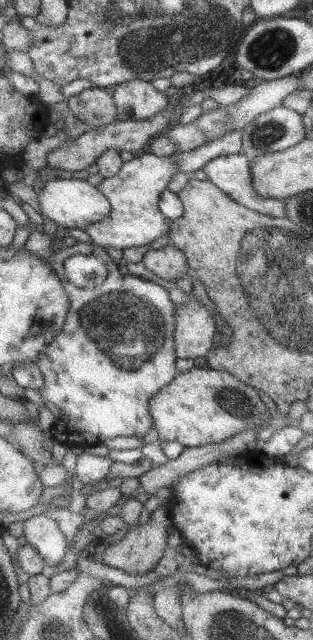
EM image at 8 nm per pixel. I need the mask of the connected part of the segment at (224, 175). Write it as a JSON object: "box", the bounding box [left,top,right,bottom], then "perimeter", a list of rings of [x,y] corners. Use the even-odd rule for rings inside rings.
{"box":[202,153,286,218],"perimeter":[[[243,153],[220,155],[210,159],[202,171],[222,193],[236,203],[262,215],[275,218],[286,217],[284,200],[258,196],[250,184],[250,166]]]}

